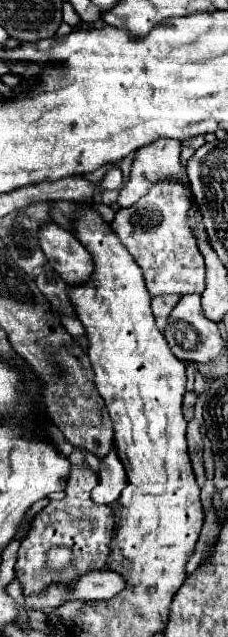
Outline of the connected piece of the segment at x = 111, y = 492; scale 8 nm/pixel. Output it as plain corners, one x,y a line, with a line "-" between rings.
111,451
105,459
101,459
99,467
99,485
93,487
91,499
99,505
111,505
119,499
125,487
125,469
117,459
117,453

